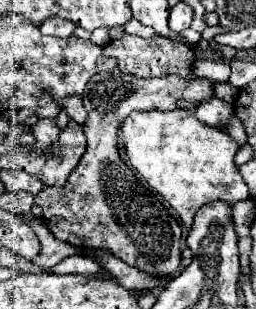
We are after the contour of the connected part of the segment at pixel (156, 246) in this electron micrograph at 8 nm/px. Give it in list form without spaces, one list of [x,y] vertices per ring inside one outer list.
[[[120,70],[96,74],[82,94],[88,112],[86,126],[82,126],[88,148],[62,188],[44,188],[36,194],[36,204],[42,208],[42,218],[50,232],[76,248],[110,252],[142,272],[158,272],[160,276],[178,272],[180,226],[164,204],[154,204],[148,186],[142,182],[138,184],[134,172],[124,166],[116,132],[134,110],[174,110],[180,98],[198,104],[214,96],[212,86],[214,84],[204,78],[194,78],[190,82],[180,76],[140,80]]]

